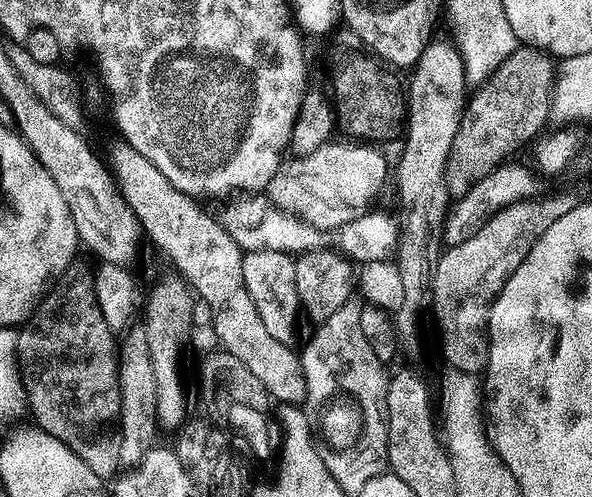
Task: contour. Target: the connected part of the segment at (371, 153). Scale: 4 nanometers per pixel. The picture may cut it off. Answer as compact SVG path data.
M333 140L309 154L289 157L289 162L287 159L270 180L267 197L321 232L334 232L342 224L369 213L384 185L389 185L390 162L388 166L383 152L375 145L344 141Z

